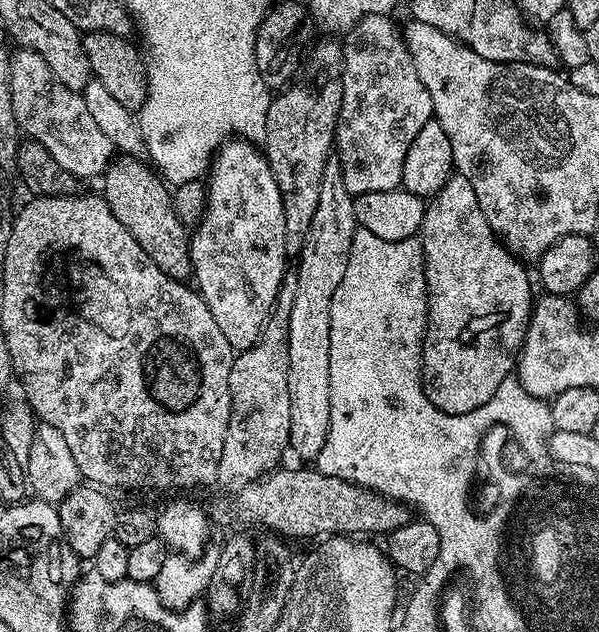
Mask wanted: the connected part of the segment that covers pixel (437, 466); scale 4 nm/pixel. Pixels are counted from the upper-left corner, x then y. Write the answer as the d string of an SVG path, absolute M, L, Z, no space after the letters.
M358 228L352 238L352 250L348 254L348 270L344 270L344 282L336 286L336 294L332 298L332 314L330 315L330 429L328 430L328 442L324 442L324 450L320 450L316 461L317 471L335 476L340 480L347 480L353 484L359 484L362 488L367 488L385 496L388 500L397 500L404 505L410 503L410 492L414 492L414 503L409 506L415 509L417 504L422 504L418 500L418 492L430 492L426 496L426 504L442 504L446 496L462 496L462 488L472 488L474 481L474 471L479 471L479 448L474 444L474 418L480 418L484 424L492 426L498 424L498 418L508 418L508 410L516 410L520 402L524 400L526 391L522 389L522 383L513 375L504 378L500 382L500 390L484 406L472 410L468 414L459 416L449 416L441 412L432 402L428 402L426 391L422 388L422 339L426 336L426 315L428 306L426 305L426 263L422 261L421 239L411 238L400 242L388 242L384 238L376 238L372 230Z

